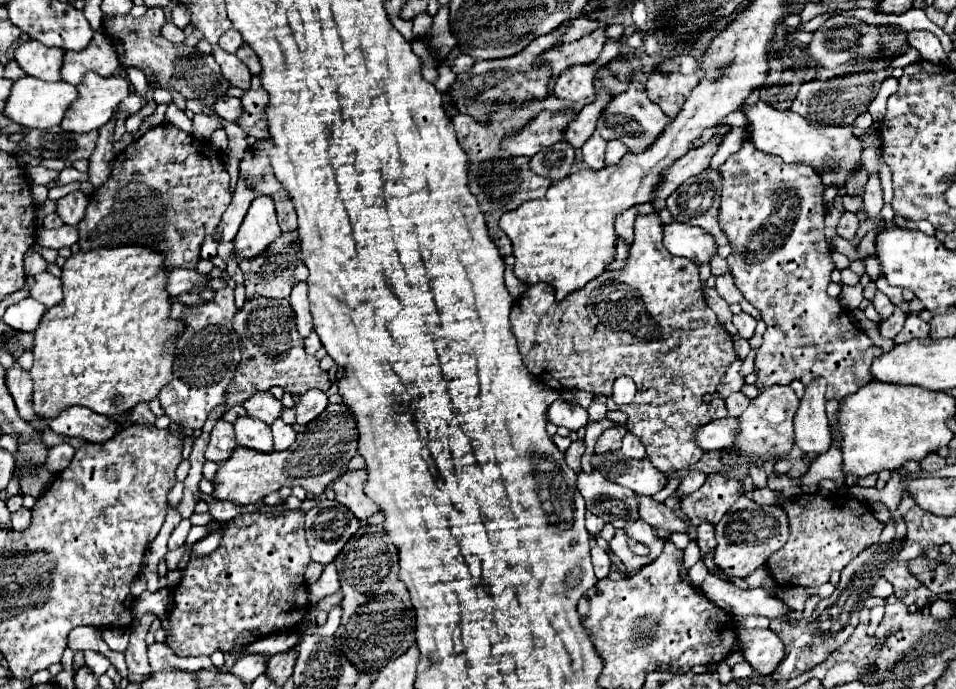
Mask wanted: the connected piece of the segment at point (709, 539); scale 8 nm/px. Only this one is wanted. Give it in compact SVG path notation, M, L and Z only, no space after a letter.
M704 522L704 524L700 524L700 526L698 526L698 546L700 546L700 550L702 550L702 558L704 558L704 554L706 554L710 548L714 548L714 546L716 546L716 538L714 538L714 524Z

